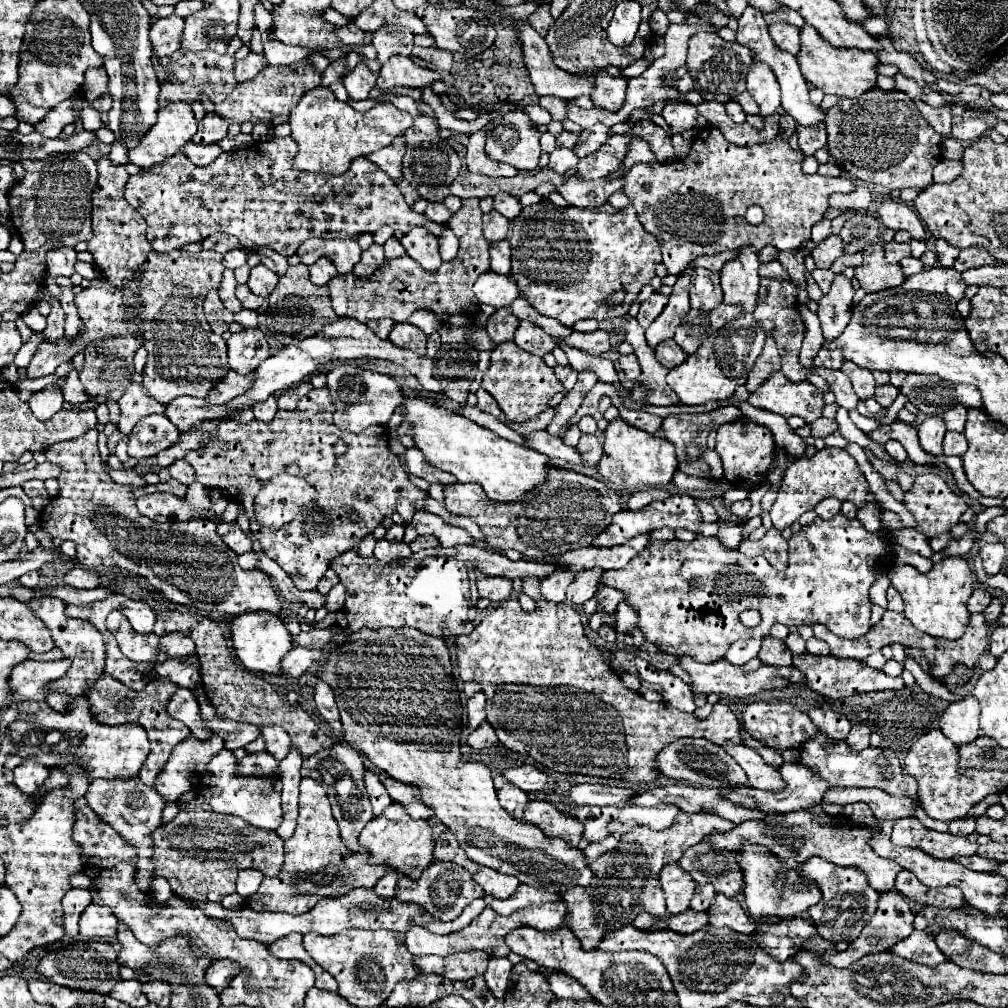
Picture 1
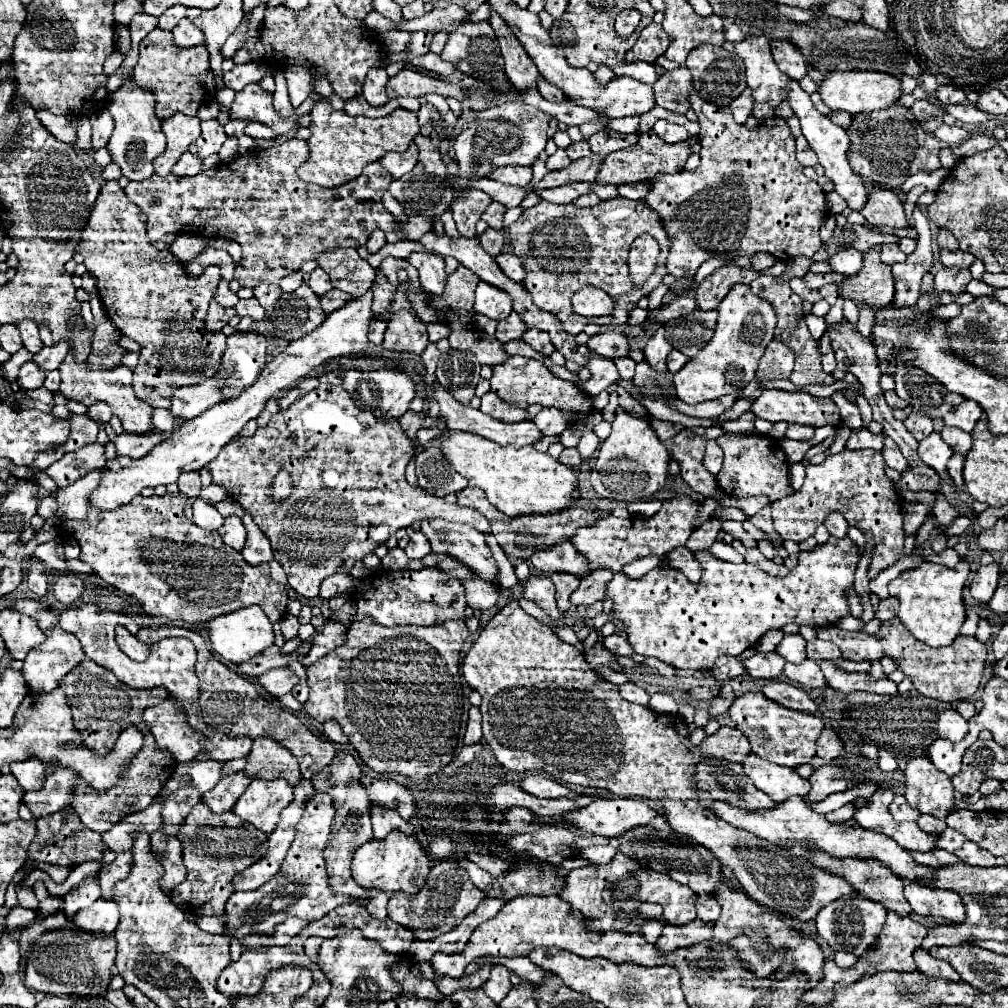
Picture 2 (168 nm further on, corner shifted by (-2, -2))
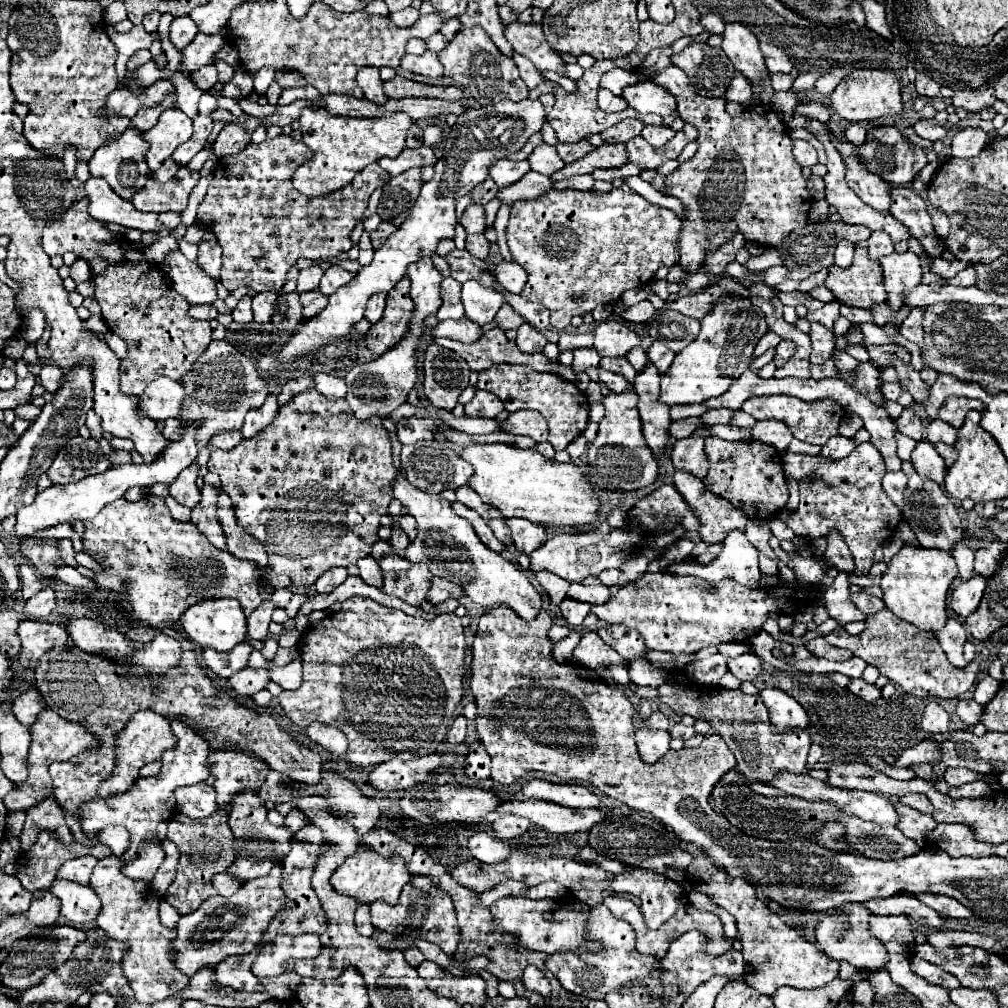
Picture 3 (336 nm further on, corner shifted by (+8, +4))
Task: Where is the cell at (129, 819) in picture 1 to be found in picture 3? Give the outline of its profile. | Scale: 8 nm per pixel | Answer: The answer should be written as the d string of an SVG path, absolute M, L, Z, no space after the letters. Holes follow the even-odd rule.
M113 854L99 860L90 876L90 886L102 900L102 914L98 914L98 926L106 932L108 938L126 942L128 950L122 956L122 970L128 978L130 988L136 994L138 1002L154 1004L176 996L190 982L186 974L176 968L178 952L172 948L176 928L166 928L160 922L158 906L160 900L152 894L150 884L134 878L126 878L122 872L121 859Z

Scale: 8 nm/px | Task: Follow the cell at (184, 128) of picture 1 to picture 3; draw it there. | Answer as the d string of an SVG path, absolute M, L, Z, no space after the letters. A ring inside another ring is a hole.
M178 108L176 110L164 110L162 116L158 118L158 124L154 128L150 128L148 132L144 132L144 138L150 142L150 150L146 152L146 162L148 162L150 172L156 172L162 166L162 162L166 158L170 158L172 152L180 144L184 144L190 136L192 136L192 120L182 110L178 110Z

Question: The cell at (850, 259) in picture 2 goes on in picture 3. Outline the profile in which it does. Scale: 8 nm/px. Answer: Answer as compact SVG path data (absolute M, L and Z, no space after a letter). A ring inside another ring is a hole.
M840 242L836 246L836 252L834 252L834 264L840 268L846 268L852 264L852 256L854 256L854 244Z

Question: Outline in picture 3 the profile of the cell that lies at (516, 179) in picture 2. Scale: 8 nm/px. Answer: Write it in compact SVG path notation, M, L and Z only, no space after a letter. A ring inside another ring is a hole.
M498 160L492 168L490 168L490 176L496 182L498 188L506 188L514 182L518 182L526 172L530 170L528 162L514 162L514 160Z

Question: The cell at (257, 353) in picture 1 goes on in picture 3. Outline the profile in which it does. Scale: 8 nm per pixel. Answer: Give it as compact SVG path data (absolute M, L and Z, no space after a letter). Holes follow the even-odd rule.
M212 340L202 358L194 364L192 372L182 378L182 384L186 386L186 406L182 406L180 422L206 418L206 426L198 430L200 448L220 430L240 430L246 412L254 406L262 406L262 400L268 396L268 388L258 376L252 360L226 340Z

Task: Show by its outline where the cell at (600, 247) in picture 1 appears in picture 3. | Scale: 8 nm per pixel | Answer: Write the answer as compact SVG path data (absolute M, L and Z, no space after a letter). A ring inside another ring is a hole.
M626 184L604 196L580 190L552 190L546 198L518 200L512 204L506 240L512 260L528 272L528 282L520 296L544 304L550 310L550 326L564 330L570 326L572 316L584 316L598 304L614 304L622 292L650 282L660 266L672 268L678 262L676 240L680 226L682 222L672 210L650 204Z

